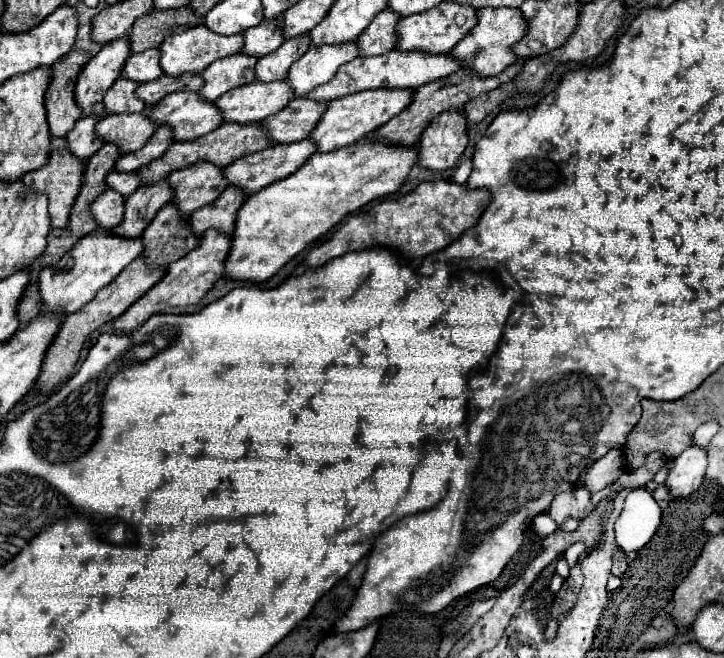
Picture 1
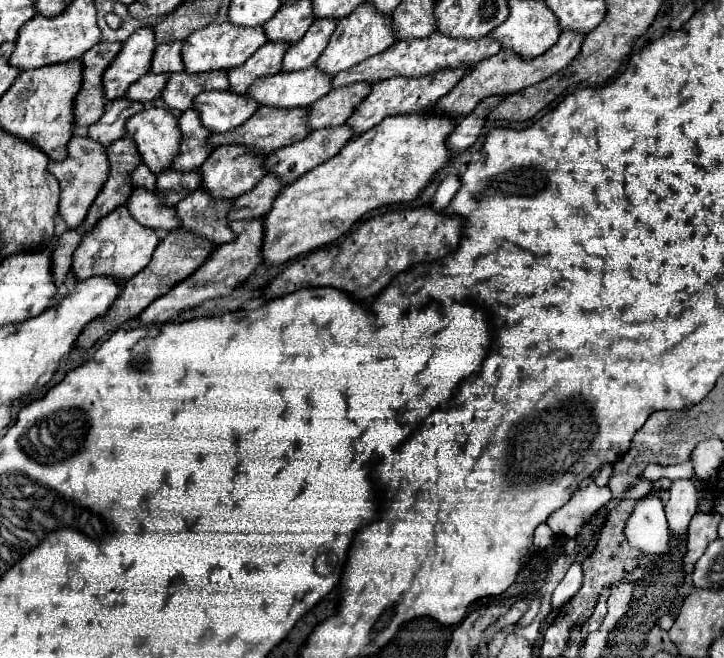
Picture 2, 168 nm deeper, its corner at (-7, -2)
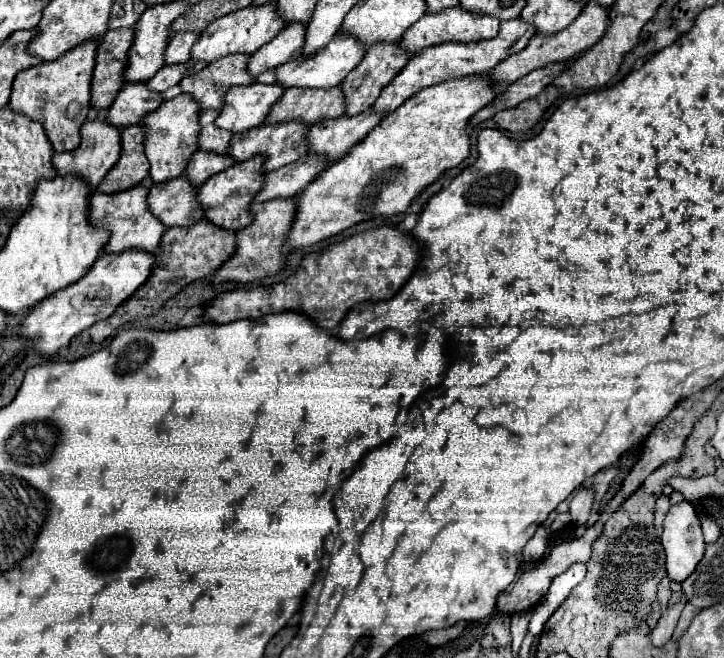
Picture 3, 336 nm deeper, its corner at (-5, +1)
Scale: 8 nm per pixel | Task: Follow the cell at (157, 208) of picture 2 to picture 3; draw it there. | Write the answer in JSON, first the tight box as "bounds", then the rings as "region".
{"bounds":[149,175,203,227],"region":[[[185,175],[177,177],[177,179],[171,179],[171,181],[165,181],[165,183],[155,183],[151,187],[151,193],[149,193],[149,209],[153,211],[153,215],[165,225],[165,227],[189,227],[197,221],[203,219],[203,209],[201,205],[197,203],[197,185],[189,183],[189,179]]]}

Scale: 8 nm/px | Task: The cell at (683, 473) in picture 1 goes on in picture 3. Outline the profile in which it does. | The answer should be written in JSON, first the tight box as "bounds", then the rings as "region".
{"bounds":[661,501,705,583],"region":[[[689,501],[673,505],[665,517],[661,545],[667,553],[667,575],[683,583],[697,567],[705,553],[699,517]]]}

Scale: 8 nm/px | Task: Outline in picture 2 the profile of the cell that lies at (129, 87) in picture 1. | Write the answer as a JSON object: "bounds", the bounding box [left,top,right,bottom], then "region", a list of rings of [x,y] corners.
{"bounds":[125,74,167,102],"region":[[[145,74],[143,78],[139,78],[137,82],[133,82],[125,94],[125,98],[133,100],[133,102],[155,102],[167,82],[167,74]]]}

